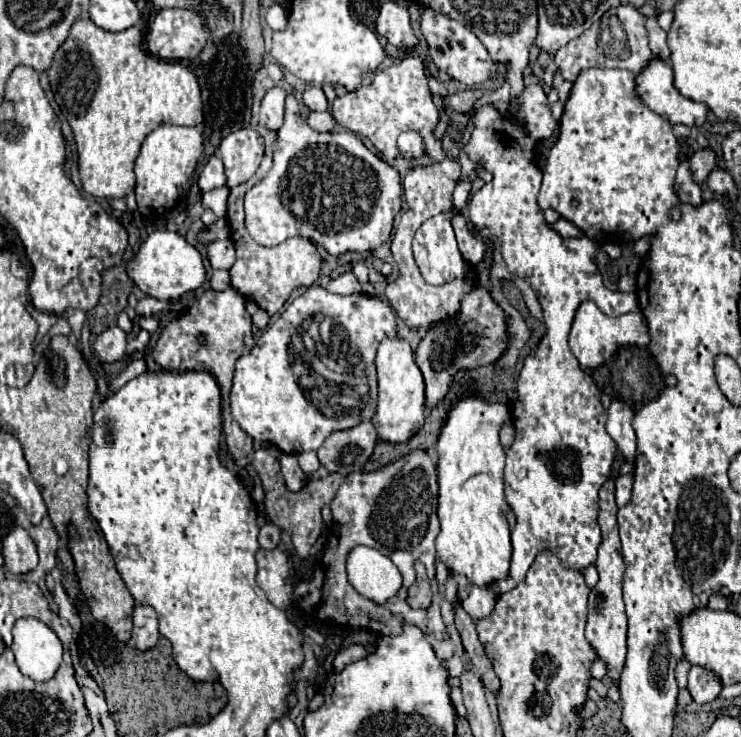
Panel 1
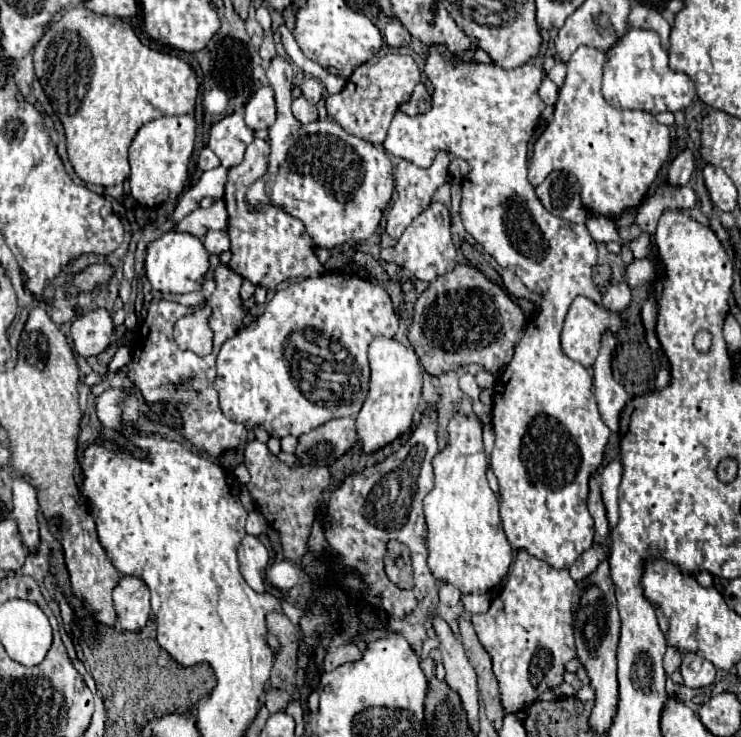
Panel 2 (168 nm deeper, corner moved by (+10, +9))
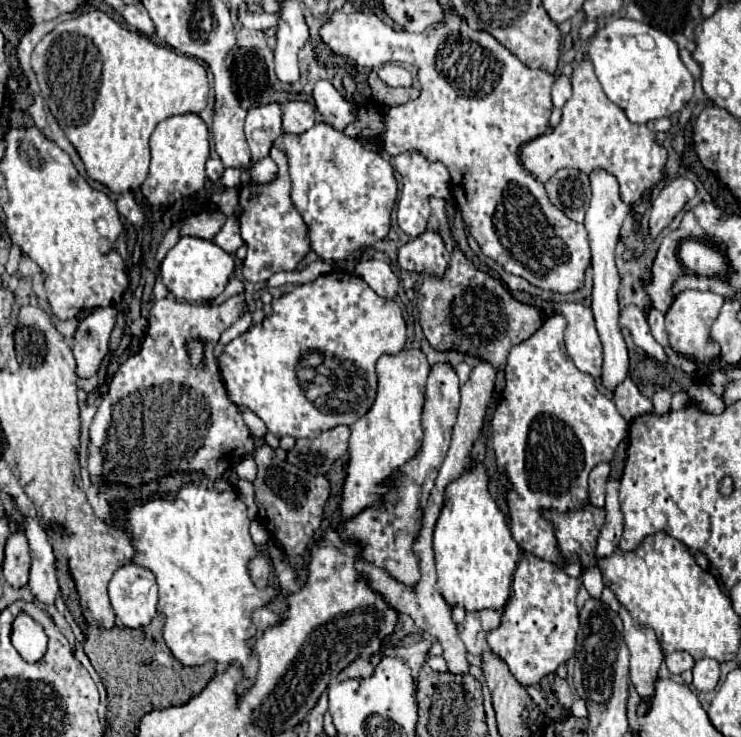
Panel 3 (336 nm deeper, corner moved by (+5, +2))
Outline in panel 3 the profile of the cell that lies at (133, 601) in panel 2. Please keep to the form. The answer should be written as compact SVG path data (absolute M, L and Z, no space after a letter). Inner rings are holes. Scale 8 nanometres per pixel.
M133 562L123 564L109 580L109 598L117 618L125 626L147 626L157 606L155 574Z

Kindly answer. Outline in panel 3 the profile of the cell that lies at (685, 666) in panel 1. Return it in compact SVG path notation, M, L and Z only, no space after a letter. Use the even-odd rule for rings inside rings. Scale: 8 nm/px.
M673 652L673 654L667 654L665 656L665 662L667 662L667 668L673 672L673 674L681 674L689 668L693 668L695 660L689 652Z

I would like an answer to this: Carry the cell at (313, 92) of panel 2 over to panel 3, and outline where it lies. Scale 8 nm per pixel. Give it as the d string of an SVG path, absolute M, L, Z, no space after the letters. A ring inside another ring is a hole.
M319 80L313 90L315 106L323 114L325 122L335 130L343 132L349 124L355 122L357 106L347 100L329 80Z

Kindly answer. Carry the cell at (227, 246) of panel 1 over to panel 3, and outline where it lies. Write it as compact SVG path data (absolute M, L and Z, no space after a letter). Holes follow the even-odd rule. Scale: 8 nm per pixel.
M237 216L227 218L227 222L219 230L219 234L213 238L213 242L217 246L221 246L229 254L235 254L235 250L239 246L243 246L243 238L241 238L241 232L239 232L239 220L237 220Z

